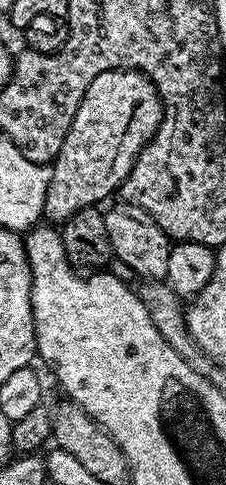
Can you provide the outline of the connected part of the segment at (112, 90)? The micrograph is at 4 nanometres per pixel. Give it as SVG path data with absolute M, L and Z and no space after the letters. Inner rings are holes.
M110 69L97 75L89 83L89 91L85 91L77 115L73 115L65 143L61 143L61 151L50 166L44 218L51 223L66 223L77 211L98 206L103 203L99 201L114 194L162 118L163 104L157 87L138 69Z

